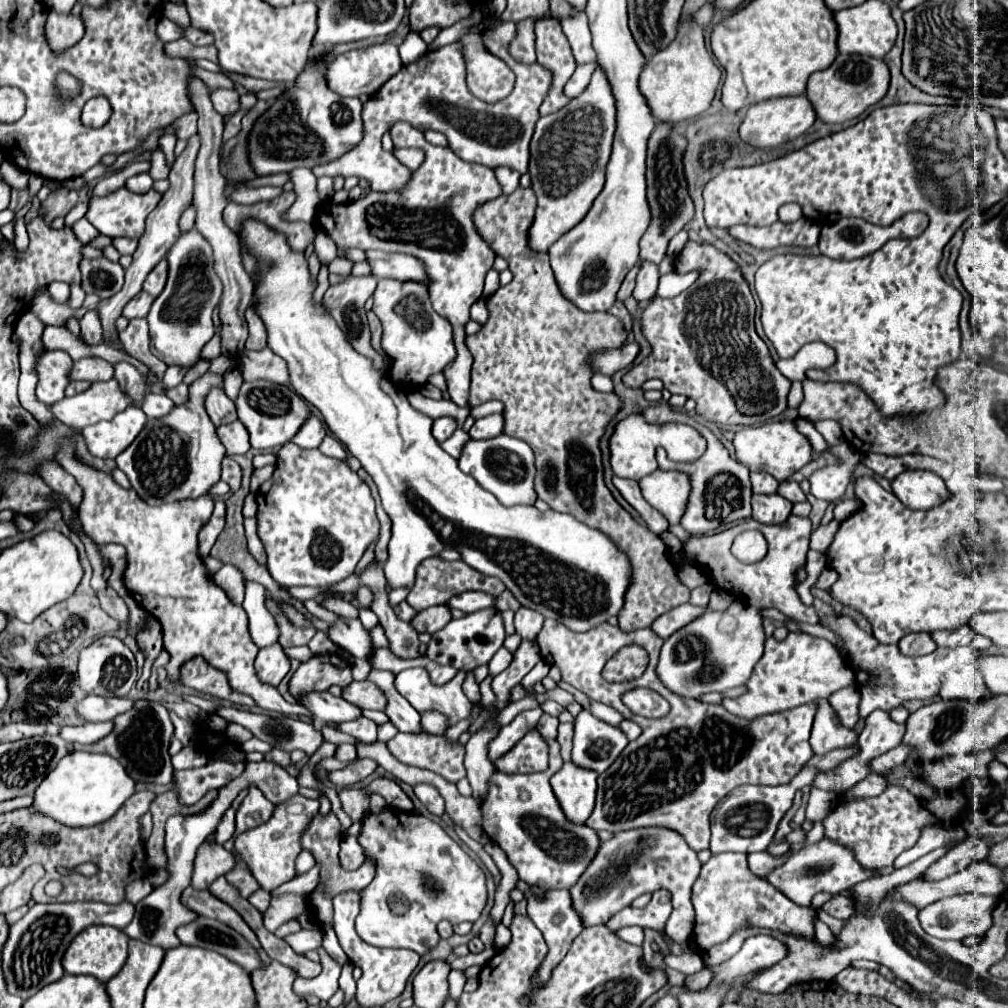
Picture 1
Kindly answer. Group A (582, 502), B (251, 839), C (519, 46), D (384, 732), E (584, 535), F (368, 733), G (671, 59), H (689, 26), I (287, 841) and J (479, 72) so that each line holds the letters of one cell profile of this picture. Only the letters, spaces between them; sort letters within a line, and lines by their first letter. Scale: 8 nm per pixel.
A
B I
C
D
E
F
G H
J

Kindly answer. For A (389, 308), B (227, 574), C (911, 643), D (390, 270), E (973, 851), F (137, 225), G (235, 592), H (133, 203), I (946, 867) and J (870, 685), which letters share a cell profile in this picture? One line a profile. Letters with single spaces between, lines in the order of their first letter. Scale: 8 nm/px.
A
B G
C
D
E I
F H
J

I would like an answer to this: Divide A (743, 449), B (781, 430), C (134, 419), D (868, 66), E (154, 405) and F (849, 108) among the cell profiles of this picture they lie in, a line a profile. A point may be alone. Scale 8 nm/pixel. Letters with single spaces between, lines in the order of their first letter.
A B
C
D F
E

